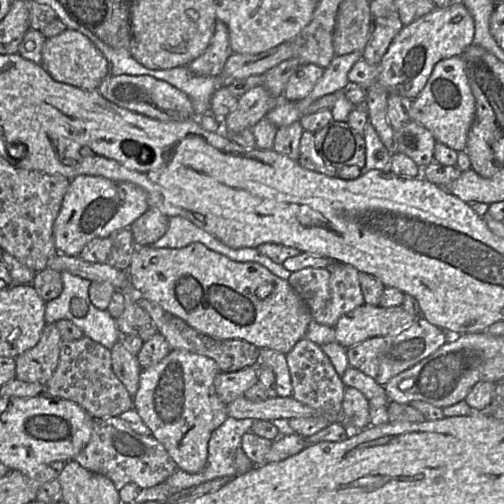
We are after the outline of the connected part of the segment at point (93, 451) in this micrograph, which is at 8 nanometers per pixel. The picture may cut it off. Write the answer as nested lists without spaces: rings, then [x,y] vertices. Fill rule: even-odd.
[[[119,417],[93,419],[91,437],[74,461],[93,473],[109,478],[117,491],[128,483],[136,484],[140,490],[155,487],[165,483],[178,469],[158,440],[152,435],[137,434]]]

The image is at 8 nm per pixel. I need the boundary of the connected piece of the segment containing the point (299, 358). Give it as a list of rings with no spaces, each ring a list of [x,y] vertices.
[[[303,338],[286,354],[286,360],[292,385],[291,397],[325,414],[321,416],[341,418],[342,401],[346,386],[343,384],[330,359],[322,351],[321,346],[307,338]]]

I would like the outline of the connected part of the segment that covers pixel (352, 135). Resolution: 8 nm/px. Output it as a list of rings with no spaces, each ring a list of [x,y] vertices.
[[[332,121],[314,134],[315,149],[327,167],[339,170],[343,167],[357,166],[364,169],[366,144],[363,134],[352,129],[347,122]]]

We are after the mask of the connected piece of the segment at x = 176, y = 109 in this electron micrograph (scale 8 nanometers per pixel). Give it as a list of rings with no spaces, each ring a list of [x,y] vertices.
[[[108,75],[97,89],[102,97],[120,108],[163,122],[194,118],[189,97],[171,84],[148,75]]]

